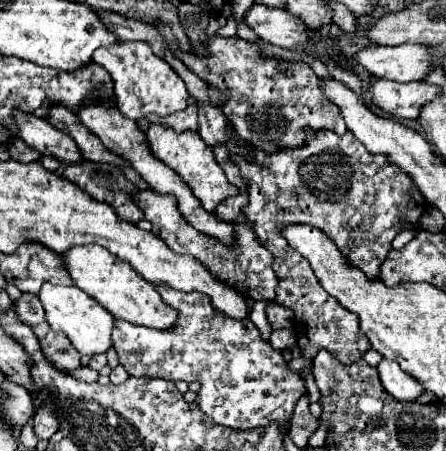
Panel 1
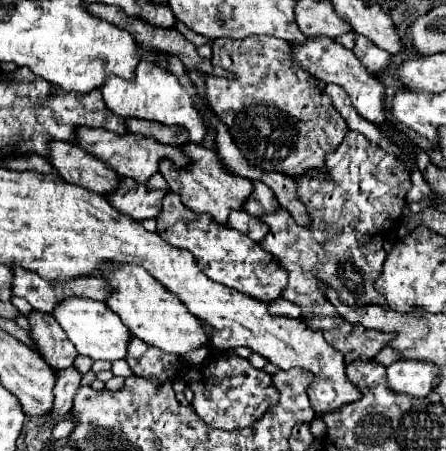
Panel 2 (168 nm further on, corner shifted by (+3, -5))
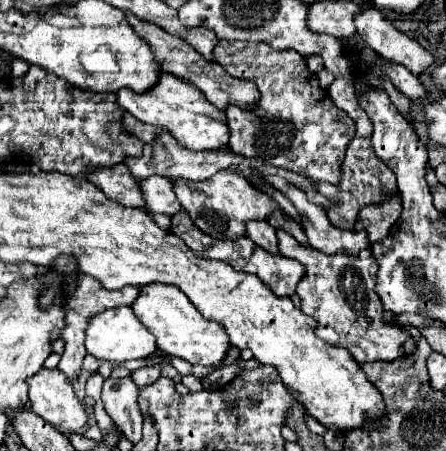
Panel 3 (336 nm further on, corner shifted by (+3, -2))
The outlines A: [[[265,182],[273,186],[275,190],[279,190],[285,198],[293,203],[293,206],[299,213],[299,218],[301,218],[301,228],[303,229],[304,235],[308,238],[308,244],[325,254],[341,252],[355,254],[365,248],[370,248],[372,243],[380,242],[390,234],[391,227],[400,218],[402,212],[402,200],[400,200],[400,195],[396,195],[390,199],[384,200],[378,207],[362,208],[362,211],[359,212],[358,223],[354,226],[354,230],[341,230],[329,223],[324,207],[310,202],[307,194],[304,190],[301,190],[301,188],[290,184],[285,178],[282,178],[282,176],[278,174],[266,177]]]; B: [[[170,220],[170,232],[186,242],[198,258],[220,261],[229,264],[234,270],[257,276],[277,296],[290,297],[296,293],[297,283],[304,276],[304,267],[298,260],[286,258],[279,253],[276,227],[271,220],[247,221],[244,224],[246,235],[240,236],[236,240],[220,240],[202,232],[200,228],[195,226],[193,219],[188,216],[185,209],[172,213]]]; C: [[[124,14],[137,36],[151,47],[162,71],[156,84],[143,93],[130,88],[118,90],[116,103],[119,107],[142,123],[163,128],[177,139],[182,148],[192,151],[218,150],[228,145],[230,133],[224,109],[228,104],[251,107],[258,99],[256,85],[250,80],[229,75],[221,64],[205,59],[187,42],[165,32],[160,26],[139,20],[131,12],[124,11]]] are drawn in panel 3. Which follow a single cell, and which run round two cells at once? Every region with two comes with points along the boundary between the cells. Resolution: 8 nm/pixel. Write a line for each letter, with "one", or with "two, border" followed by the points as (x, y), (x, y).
A: two, border (354, 230), (364, 228), (370, 244)
B: two, border (246, 235), (268, 251), (278, 253)
C: two, border (162, 71), (165, 70), (186, 79), (211, 103), (223, 111)

